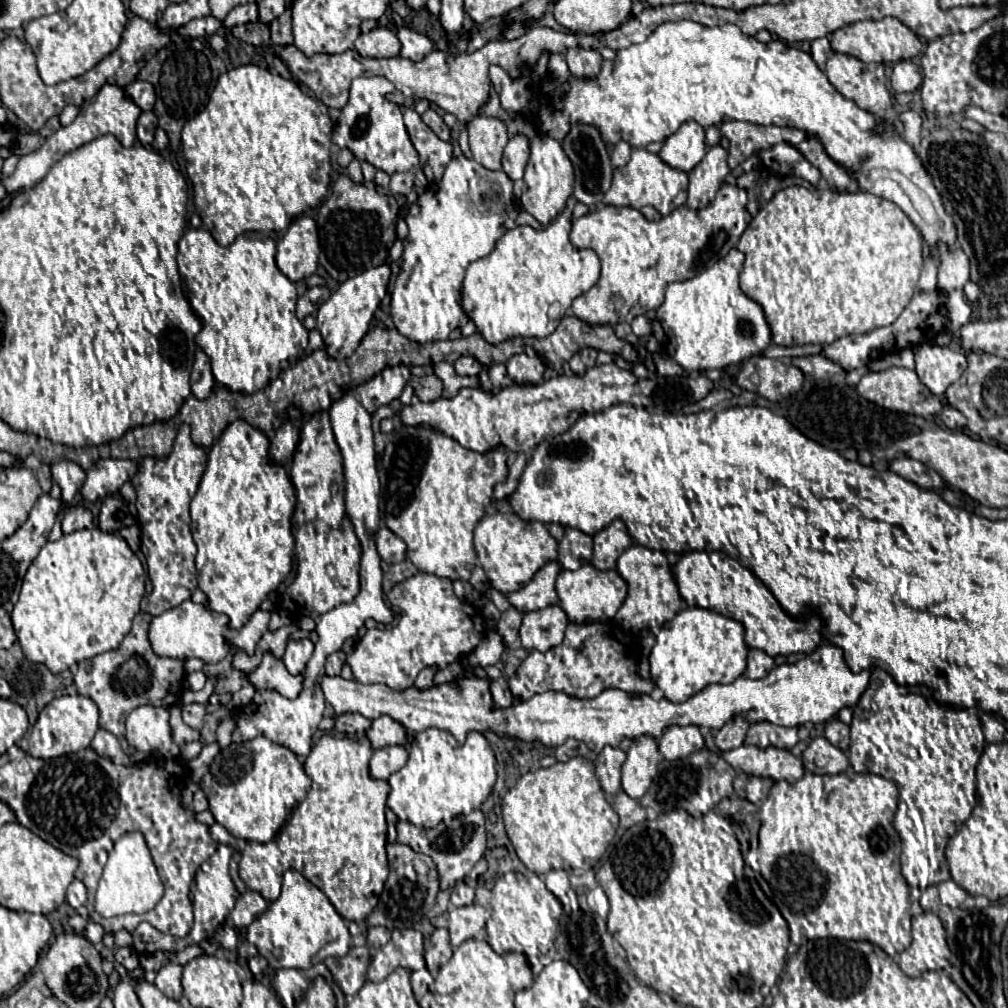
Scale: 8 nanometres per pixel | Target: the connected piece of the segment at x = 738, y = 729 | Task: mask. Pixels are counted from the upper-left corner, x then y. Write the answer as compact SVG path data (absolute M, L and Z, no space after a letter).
M734 717L730 719L718 733L716 733L716 745L720 751L730 751L736 749L744 743L746 731L748 731L750 723L744 717Z

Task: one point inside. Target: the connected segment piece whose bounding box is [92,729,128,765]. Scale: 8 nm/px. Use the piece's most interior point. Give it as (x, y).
(105, 744)

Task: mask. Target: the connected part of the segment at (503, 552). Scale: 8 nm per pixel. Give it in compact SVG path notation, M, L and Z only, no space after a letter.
M512 511L484 515L474 529L474 547L490 585L502 593L522 589L542 565L558 559L558 541L548 533L546 525L540 521L522 521Z

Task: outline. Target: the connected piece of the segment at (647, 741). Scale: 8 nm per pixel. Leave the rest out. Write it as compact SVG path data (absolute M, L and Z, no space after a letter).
M642 735L632 741L628 759L622 765L622 789L632 799L640 799L648 791L656 773L658 773L658 743L650 735Z

